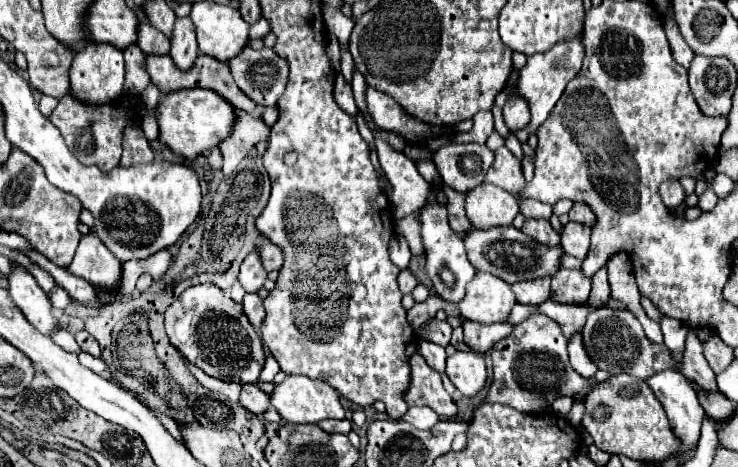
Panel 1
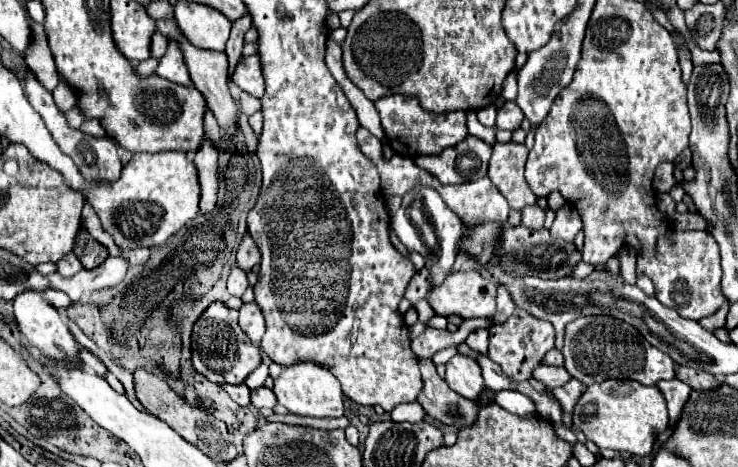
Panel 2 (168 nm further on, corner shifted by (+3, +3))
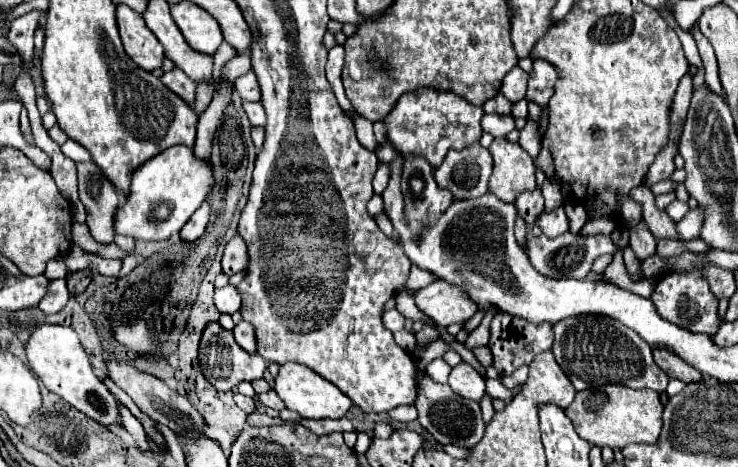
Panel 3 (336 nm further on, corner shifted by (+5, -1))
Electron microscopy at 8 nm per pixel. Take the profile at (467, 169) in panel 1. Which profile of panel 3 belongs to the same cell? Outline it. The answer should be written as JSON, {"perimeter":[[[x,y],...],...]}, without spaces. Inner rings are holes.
{"perimeter":[[[479,143],[467,149],[451,149],[445,161],[435,169],[435,181],[441,189],[453,193],[455,199],[473,199],[485,195],[493,159]]]}

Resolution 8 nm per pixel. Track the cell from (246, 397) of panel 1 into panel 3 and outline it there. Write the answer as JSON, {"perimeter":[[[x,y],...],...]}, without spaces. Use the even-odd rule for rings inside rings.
{"perimeter":[[[269,391],[269,393],[261,393],[261,395],[259,395],[259,401],[261,401],[265,407],[277,409],[277,411],[285,409],[285,403],[283,403],[283,401],[277,397],[277,393],[275,393],[275,391]]]}

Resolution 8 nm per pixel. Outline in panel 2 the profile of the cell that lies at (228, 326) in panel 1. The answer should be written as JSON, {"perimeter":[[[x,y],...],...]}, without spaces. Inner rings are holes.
{"perimeter":[[[219,301],[211,303],[207,311],[201,315],[201,319],[195,323],[193,341],[197,343],[199,337],[201,337],[201,351],[197,349],[193,351],[193,367],[217,385],[223,383],[239,385],[247,379],[251,371],[255,371],[261,365],[261,351],[249,341],[249,337],[245,337],[245,333],[237,325],[237,311],[227,309]]]}

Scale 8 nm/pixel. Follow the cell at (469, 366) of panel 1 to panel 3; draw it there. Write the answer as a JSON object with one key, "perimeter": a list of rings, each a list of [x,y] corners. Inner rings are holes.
{"perimeter":[[[461,361],[459,365],[455,365],[451,369],[451,375],[449,375],[449,387],[465,397],[465,399],[473,399],[473,401],[479,401],[485,393],[485,379],[465,361]]]}

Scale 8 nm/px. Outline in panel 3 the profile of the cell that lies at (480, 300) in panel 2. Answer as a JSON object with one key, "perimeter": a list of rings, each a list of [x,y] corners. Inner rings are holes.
{"perimeter":[[[435,279],[431,285],[419,289],[415,295],[415,303],[441,327],[463,323],[479,311],[479,305],[471,301],[463,287],[451,285],[443,279]]]}

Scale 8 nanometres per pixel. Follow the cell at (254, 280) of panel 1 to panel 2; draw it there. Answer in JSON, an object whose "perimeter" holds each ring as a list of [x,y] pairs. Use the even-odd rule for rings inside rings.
{"perimeter":[[[233,267],[233,269],[231,269],[231,275],[229,275],[229,279],[227,279],[227,291],[229,291],[229,295],[241,297],[247,287],[249,287],[249,283],[247,283],[245,271]]]}

